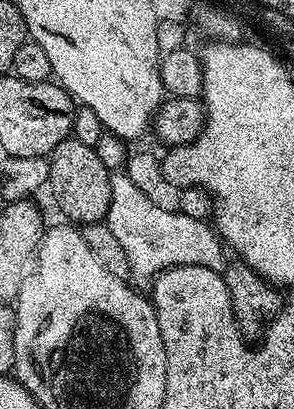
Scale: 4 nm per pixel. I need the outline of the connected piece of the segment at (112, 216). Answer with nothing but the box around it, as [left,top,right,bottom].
[105,172,225,284]

